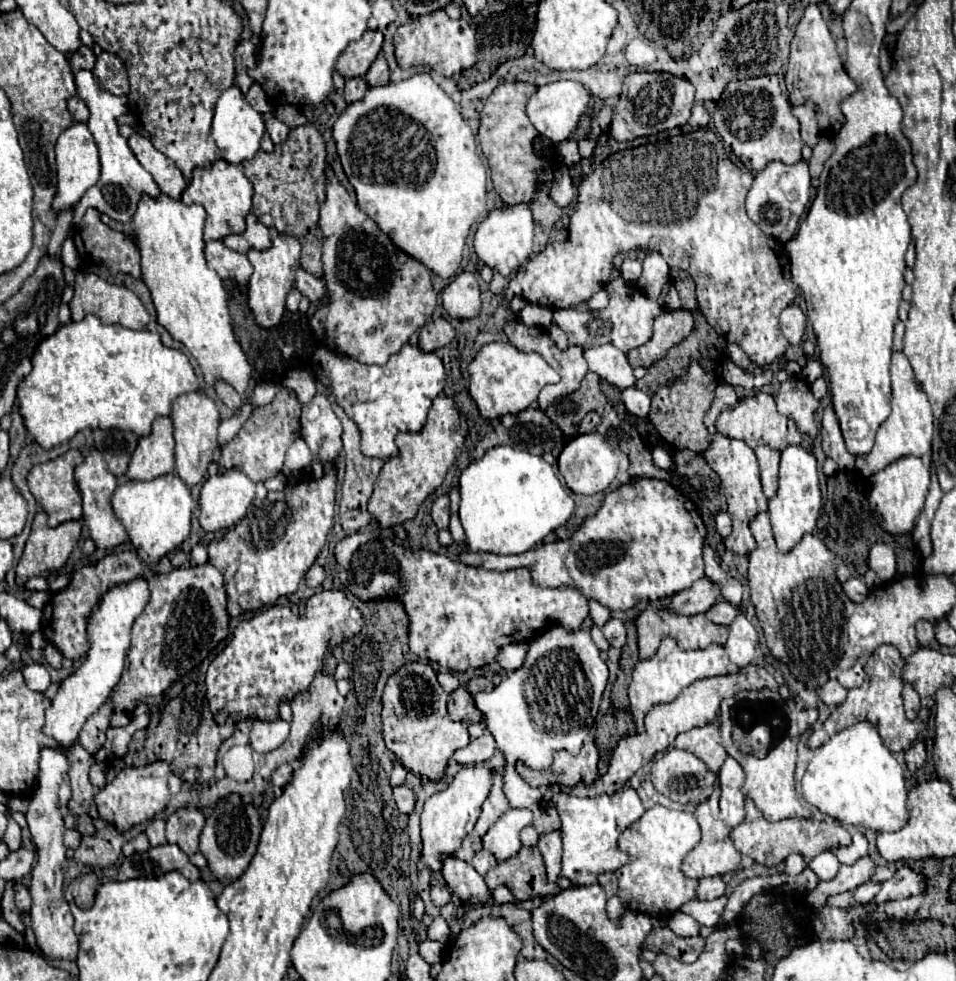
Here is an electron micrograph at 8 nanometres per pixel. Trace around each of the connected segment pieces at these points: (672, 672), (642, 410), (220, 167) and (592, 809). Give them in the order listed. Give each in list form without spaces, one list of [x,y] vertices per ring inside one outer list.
[[[672,637],[662,639],[658,651],[654,657],[646,661],[638,661],[632,671],[632,683],[628,687],[628,699],[630,699],[630,713],[636,723],[636,731],[644,733],[644,715],[660,703],[670,703],[678,697],[678,693],[688,687],[690,683],[706,677],[718,677],[718,675],[730,675],[736,673],[738,667],[730,663],[724,647],[710,645],[700,651],[682,651],[678,649],[676,641]]]
[[[630,387],[630,389],[622,391],[622,397],[624,397],[626,409],[632,415],[638,415],[638,417],[646,417],[648,415],[648,411],[650,411],[650,397],[646,393],[642,393],[636,387]]]
[[[216,161],[212,167],[194,169],[190,185],[182,193],[184,203],[204,205],[208,217],[204,227],[204,241],[224,239],[232,233],[242,233],[246,229],[246,215],[252,207],[252,183],[246,179],[240,165],[230,165],[228,161]]]
[[[626,785],[614,795],[600,797],[574,797],[570,793],[554,793],[552,803],[562,819],[562,871],[560,877],[568,877],[574,885],[594,885],[596,877],[606,871],[616,871],[630,861],[628,853],[618,849],[620,833],[642,817],[644,807],[638,793]]]

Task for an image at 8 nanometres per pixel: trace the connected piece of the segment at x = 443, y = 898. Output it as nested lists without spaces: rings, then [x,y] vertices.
[[[438,885],[432,887],[430,893],[432,893],[432,903],[434,903],[436,907],[444,907],[444,905],[450,903],[450,899],[452,899],[450,893],[448,893],[444,887],[438,887]]]

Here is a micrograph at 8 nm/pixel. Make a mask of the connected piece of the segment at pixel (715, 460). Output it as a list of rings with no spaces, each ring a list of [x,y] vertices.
[[[720,383],[716,387],[716,397],[712,401],[712,407],[710,411],[706,413],[704,417],[704,423],[710,431],[710,437],[712,437],[712,443],[710,447],[704,451],[704,457],[708,461],[708,465],[716,471],[716,475],[720,477],[724,489],[726,489],[726,501],[728,501],[728,515],[732,517],[732,533],[730,537],[724,541],[726,543],[726,549],[736,553],[736,555],[748,555],[750,551],[756,549],[756,541],[750,533],[750,521],[760,513],[760,511],[766,511],[768,509],[768,499],[766,495],[762,493],[762,485],[760,485],[760,473],[758,473],[758,461],[756,461],[756,455],[754,451],[744,443],[744,441],[738,441],[738,439],[730,439],[730,437],[724,437],[716,431],[714,427],[714,421],[716,417],[724,411],[724,409],[732,409],[734,405],[738,403],[738,395],[734,391],[732,385],[728,383]]]

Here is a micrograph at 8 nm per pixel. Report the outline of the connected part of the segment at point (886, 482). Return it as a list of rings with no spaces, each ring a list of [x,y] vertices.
[[[912,455],[902,457],[890,463],[884,471],[874,473],[870,481],[872,481],[872,491],[868,501],[870,501],[872,515],[876,515],[880,519],[880,525],[892,535],[910,533],[914,529],[916,517],[924,509],[924,501],[928,495],[928,485],[930,485],[930,471],[924,467],[922,459]]]

